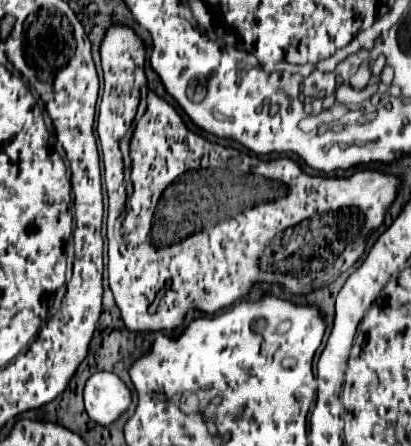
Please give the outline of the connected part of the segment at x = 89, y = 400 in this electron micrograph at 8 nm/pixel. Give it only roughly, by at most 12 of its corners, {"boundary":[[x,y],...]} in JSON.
{"boundary":[[112,372],[84,388],[88,416],[106,426],[130,406],[130,390]]}

